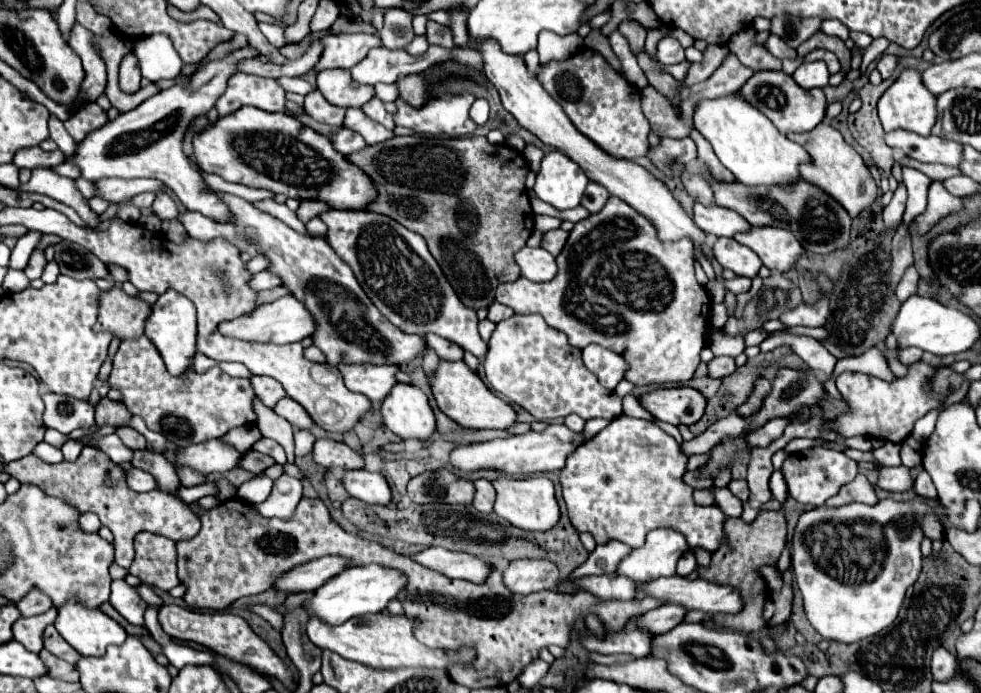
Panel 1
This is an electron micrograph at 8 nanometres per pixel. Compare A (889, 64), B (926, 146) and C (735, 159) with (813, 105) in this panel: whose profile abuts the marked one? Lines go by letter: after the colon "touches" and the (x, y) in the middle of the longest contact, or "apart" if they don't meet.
A: apart
B: apart
C: touches (761, 112)

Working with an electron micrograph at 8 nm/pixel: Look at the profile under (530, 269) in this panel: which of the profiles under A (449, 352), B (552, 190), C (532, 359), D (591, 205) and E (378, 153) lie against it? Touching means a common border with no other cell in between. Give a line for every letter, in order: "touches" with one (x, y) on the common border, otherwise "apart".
A: apart
B: apart
C: apart
D: apart
E: touches (516, 261)

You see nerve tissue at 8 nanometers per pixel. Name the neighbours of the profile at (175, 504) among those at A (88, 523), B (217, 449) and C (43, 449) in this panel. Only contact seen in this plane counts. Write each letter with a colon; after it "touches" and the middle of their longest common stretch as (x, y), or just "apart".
A: touches (94, 514)
B: apart
C: touches (45, 461)

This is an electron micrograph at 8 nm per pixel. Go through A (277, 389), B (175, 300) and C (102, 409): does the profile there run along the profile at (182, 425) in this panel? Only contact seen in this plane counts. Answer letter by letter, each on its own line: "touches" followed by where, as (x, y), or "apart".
A: touches (252, 388)
B: touches (163, 360)
C: touches (127, 408)

